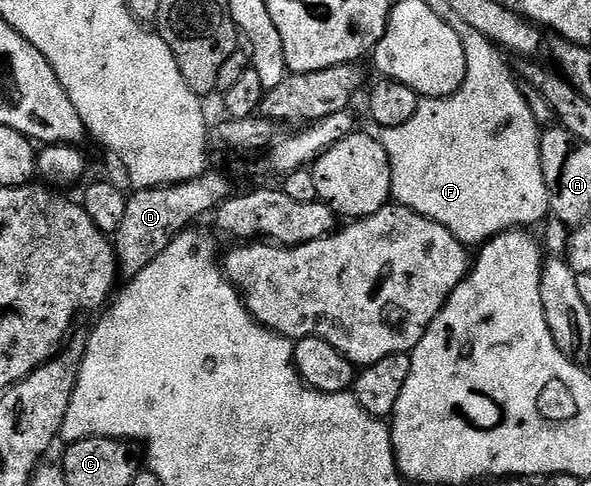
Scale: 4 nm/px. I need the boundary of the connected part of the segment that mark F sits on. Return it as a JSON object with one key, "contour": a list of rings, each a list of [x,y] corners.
{"contour":[[[476,34],[462,35],[463,50],[467,53],[469,61],[465,71],[465,81],[461,83],[461,89],[450,96],[439,96],[436,98],[422,99],[419,110],[415,110],[415,115],[408,122],[403,122],[403,126],[394,128],[382,128],[379,132],[381,145],[387,150],[389,161],[391,162],[391,174],[393,175],[393,194],[392,199],[396,203],[407,206],[415,210],[415,214],[423,214],[423,218],[431,218],[439,222],[463,245],[480,246],[492,240],[495,236],[500,236],[502,232],[514,230],[525,230],[528,224],[537,224],[544,216],[550,215],[549,211],[549,191],[547,182],[543,178],[543,166],[541,165],[541,134],[542,129],[538,127],[535,115],[531,112],[527,99],[520,93],[518,77],[512,67],[505,65],[506,57],[502,49],[486,39],[485,36]]]}

